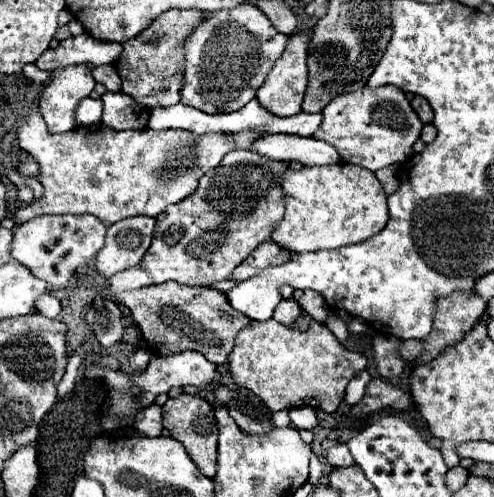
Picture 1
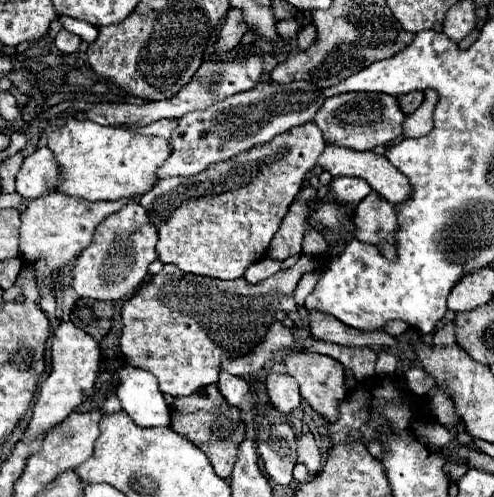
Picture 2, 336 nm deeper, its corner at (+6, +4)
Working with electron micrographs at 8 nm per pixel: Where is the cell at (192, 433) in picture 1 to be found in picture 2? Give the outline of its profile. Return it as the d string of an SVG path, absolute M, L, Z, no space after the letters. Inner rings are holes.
M216 384L204 386L200 392L194 392L190 396L174 398L172 424L170 426L178 434L188 438L194 446L204 450L204 454L208 456L208 460L212 462L212 466L220 478L224 478L224 480L230 478L234 462L236 462L238 446L246 436L246 424L242 422L240 410L226 402L226 398L220 394Z

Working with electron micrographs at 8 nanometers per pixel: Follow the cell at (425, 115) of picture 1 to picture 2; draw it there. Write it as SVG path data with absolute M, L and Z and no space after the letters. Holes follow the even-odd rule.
M414 90L414 92L408 92L408 94L398 96L396 100L398 100L398 104L400 104L402 112L404 112L406 116L410 116L410 114L414 114L414 112L416 112L416 108L422 104L424 94L422 94L420 90Z

